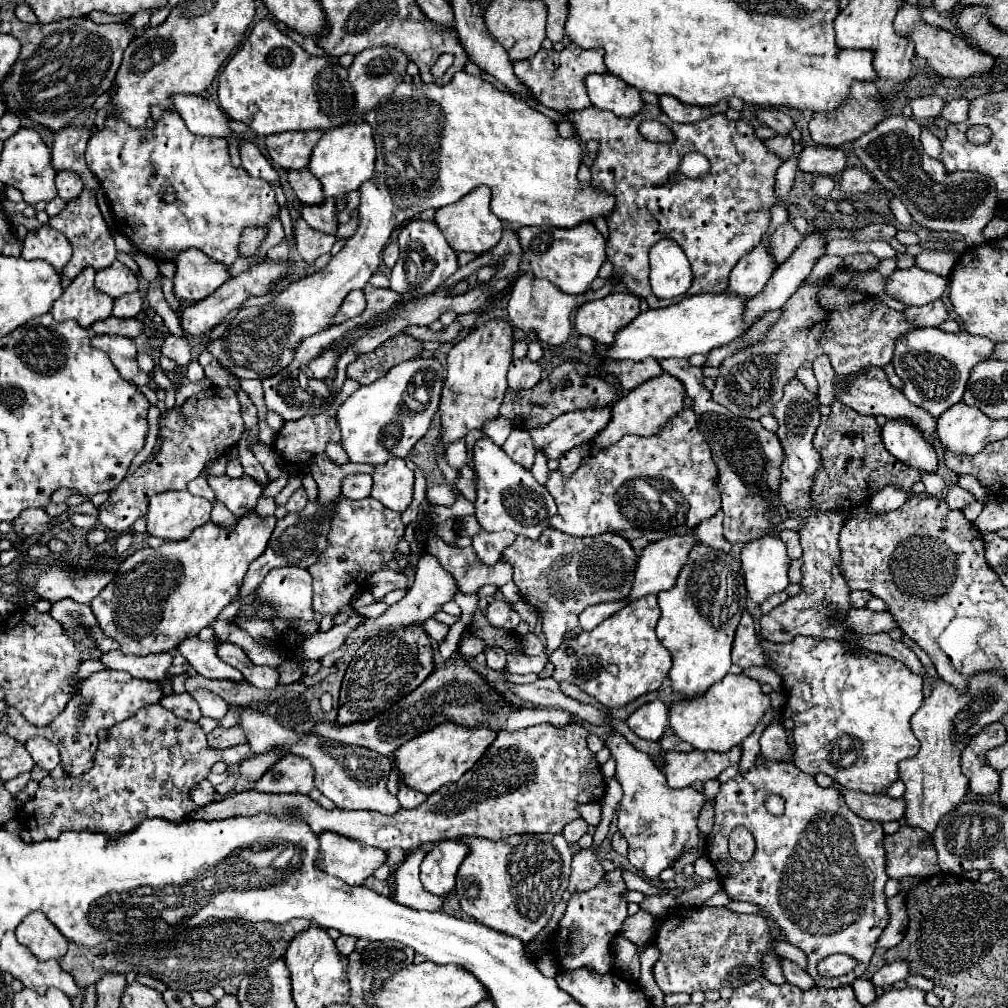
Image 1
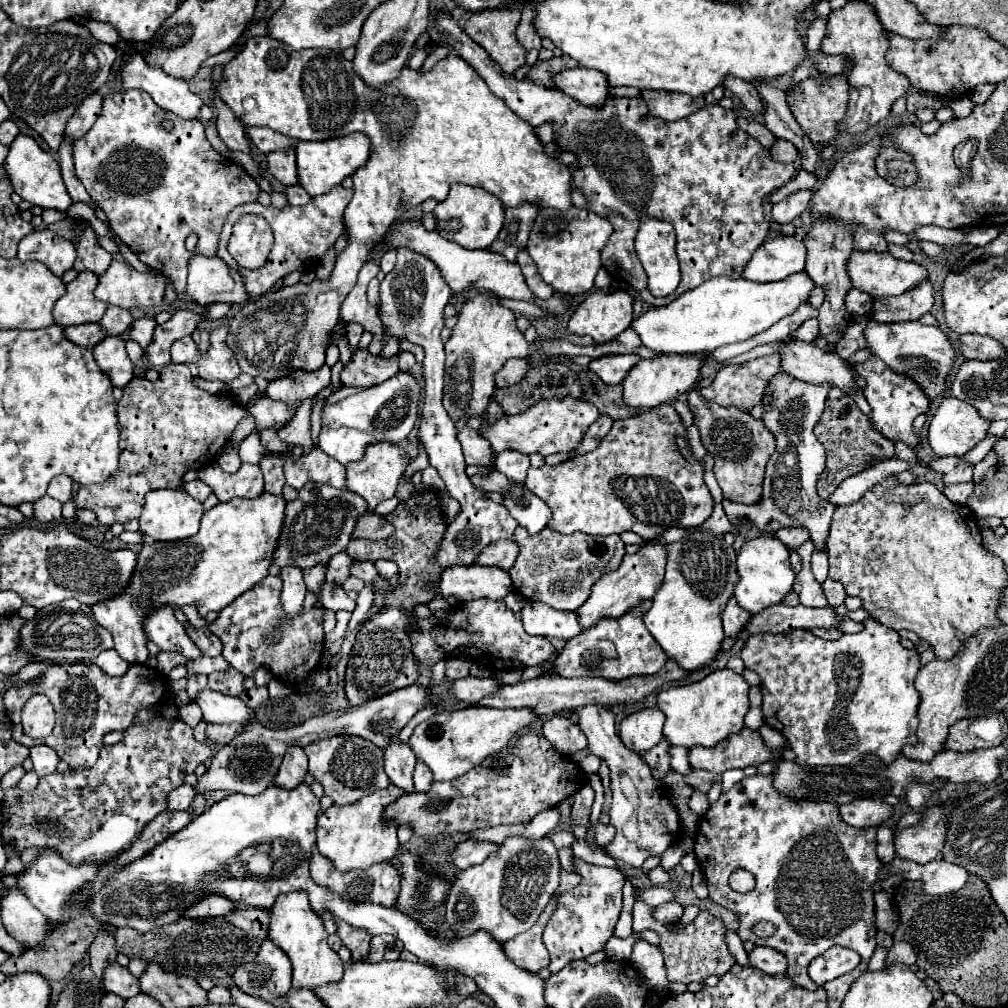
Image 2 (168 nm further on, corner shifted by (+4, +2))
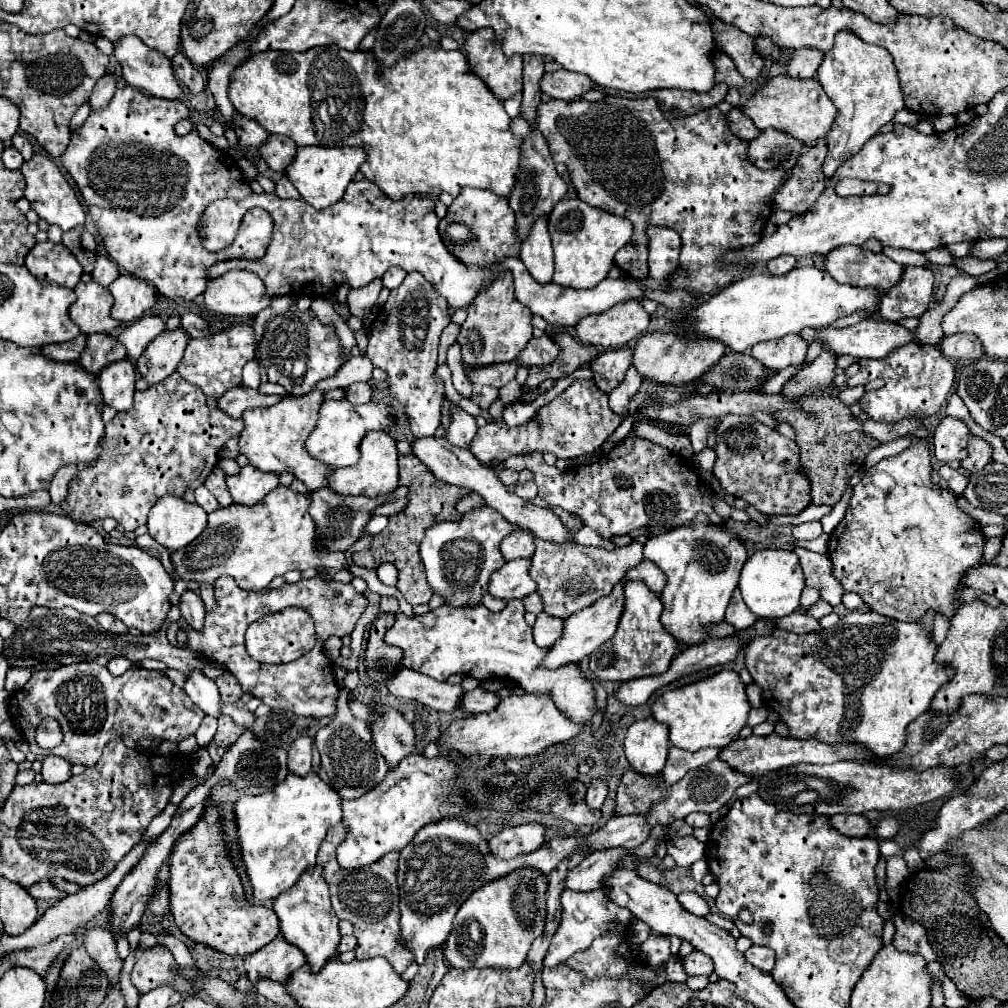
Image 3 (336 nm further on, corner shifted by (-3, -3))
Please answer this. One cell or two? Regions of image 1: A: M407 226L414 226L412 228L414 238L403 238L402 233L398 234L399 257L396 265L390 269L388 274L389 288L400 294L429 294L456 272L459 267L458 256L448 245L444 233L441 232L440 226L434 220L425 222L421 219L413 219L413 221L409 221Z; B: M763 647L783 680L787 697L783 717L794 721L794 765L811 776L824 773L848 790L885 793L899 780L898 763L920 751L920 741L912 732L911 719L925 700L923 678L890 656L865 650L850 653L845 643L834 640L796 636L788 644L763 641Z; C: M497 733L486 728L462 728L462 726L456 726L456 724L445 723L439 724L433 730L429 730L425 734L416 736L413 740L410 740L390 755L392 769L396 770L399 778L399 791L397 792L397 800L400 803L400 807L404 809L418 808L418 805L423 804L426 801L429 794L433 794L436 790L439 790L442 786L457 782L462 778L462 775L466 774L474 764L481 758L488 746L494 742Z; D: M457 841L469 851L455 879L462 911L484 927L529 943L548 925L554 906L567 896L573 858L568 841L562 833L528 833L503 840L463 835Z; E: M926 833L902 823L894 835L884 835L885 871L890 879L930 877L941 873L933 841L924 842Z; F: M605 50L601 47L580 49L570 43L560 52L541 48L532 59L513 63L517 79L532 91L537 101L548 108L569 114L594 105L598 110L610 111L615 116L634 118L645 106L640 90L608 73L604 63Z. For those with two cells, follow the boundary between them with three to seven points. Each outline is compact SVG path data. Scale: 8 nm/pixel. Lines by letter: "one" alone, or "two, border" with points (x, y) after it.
A: one
B: one
C: two, border (399, 783), (422, 791), (427, 795)
D: one
E: one
F: two, border (607, 73), (590, 73), (585, 78), (585, 92), (591, 104)

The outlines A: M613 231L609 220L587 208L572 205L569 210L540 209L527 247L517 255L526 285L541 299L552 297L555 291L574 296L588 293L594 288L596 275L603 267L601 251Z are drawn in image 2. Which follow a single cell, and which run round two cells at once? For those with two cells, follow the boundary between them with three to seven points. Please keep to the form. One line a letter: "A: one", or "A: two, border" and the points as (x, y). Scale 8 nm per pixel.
A: two, border (527, 247), (527, 252), (535, 264), (540, 277), (555, 290)

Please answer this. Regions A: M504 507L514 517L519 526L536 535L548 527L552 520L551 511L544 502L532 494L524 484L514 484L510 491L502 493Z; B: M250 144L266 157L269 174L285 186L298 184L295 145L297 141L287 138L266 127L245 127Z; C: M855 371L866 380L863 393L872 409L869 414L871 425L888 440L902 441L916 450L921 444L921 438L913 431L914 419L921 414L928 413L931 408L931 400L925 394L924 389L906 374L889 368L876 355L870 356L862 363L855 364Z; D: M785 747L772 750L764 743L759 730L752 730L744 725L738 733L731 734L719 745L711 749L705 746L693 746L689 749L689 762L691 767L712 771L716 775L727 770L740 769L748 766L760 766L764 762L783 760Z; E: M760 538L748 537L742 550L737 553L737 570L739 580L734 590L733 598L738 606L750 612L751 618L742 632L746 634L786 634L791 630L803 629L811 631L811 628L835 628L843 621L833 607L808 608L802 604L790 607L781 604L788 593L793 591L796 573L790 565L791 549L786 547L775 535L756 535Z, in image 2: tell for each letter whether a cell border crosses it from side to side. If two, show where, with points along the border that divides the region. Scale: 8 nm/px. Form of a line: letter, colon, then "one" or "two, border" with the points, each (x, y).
A: one
B: two, border (294, 147), (290, 146), (285, 149), (273, 150), (265, 155)
C: one
D: one
E: two, border (780, 604), (768, 605), (751, 615)

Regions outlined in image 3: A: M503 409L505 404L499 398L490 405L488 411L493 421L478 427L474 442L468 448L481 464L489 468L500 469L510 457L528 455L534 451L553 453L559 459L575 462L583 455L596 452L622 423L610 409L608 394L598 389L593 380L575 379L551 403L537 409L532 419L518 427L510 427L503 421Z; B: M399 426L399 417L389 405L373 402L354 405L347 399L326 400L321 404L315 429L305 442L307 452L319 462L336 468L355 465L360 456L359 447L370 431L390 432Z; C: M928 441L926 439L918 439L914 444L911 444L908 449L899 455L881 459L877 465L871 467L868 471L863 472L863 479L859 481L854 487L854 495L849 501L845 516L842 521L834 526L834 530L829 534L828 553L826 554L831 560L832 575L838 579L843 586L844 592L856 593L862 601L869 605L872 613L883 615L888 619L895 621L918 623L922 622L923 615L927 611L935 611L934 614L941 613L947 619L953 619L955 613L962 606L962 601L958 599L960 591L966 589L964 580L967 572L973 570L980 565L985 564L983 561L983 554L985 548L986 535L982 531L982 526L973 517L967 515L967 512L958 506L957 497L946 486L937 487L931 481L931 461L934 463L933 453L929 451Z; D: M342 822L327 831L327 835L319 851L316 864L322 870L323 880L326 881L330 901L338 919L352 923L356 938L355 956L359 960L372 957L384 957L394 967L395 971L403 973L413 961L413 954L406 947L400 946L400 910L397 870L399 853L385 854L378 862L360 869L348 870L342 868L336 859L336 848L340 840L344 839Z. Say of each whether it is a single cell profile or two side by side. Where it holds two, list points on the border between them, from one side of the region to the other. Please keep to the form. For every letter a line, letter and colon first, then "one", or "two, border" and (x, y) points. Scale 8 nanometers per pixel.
A: one
B: one
C: one
D: one

